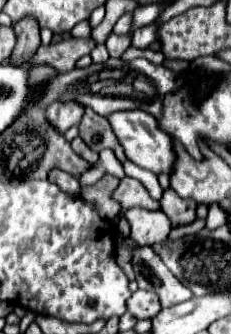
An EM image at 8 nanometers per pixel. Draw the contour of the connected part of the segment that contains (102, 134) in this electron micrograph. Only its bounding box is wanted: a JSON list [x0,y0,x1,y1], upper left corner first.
[79,109,125,163]

